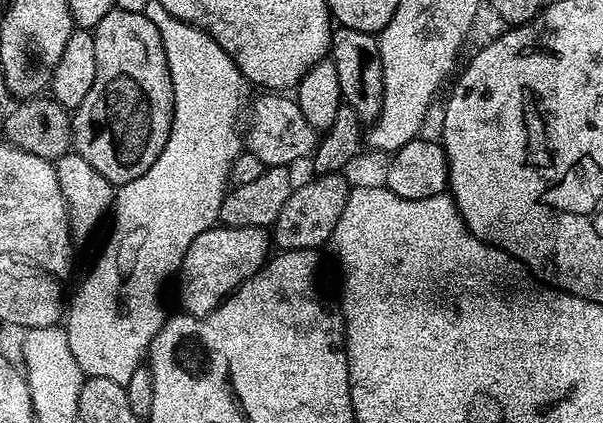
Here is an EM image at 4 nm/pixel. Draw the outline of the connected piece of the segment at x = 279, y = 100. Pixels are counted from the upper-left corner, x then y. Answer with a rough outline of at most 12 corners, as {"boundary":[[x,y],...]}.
{"boundary":[[264,92],[252,106],[247,153],[264,167],[300,162],[318,131],[295,97]]}

